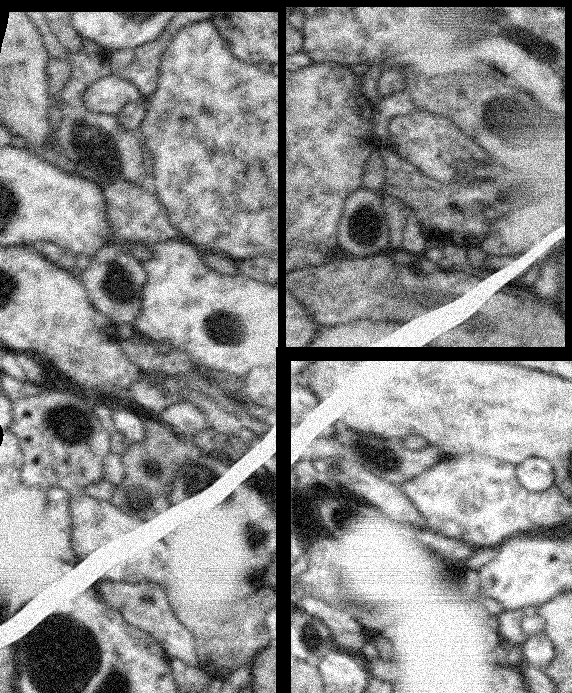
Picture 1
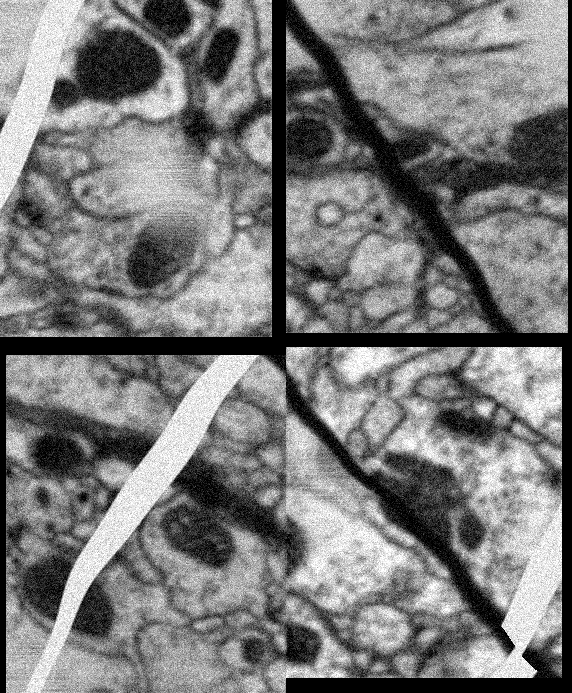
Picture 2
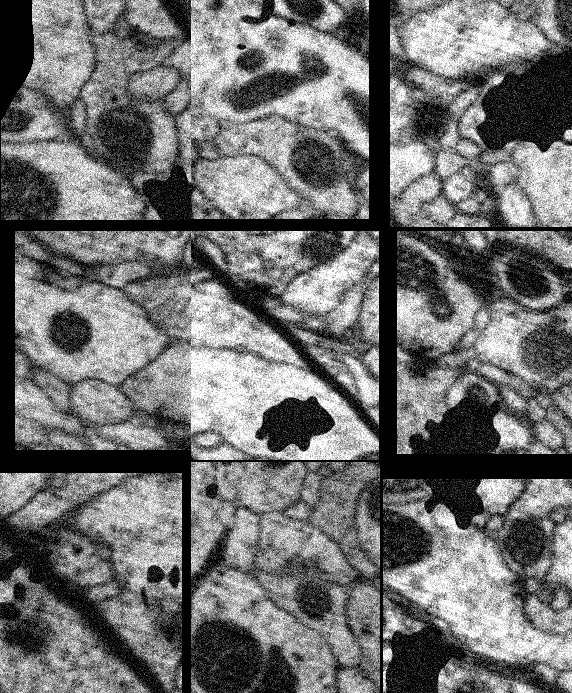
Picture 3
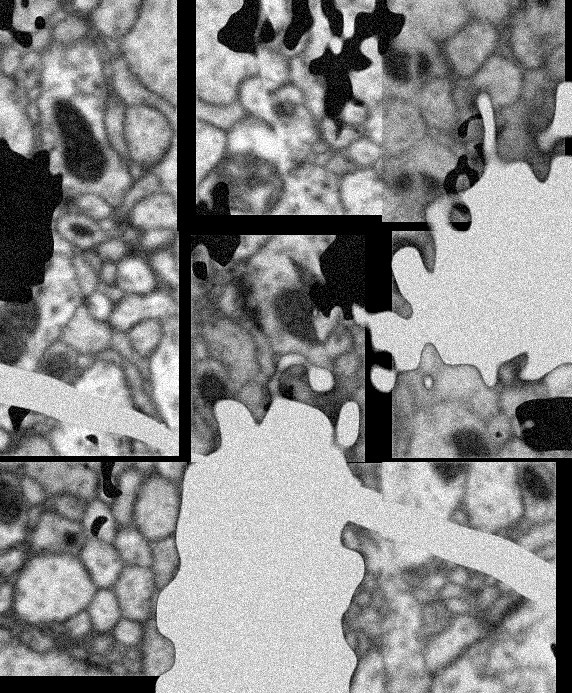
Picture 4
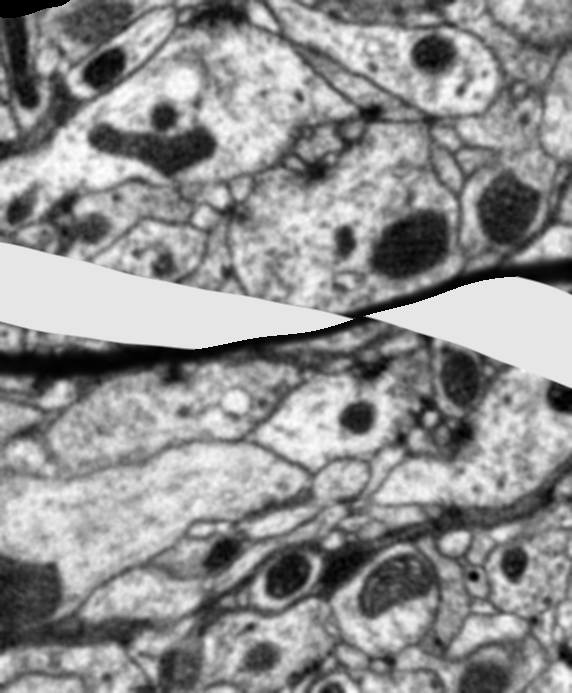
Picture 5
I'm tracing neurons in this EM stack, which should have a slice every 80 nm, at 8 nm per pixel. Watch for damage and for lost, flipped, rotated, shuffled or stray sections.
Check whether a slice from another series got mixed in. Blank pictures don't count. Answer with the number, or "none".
4

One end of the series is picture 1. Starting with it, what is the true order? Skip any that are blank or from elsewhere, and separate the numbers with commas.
1, 3, 5, 2

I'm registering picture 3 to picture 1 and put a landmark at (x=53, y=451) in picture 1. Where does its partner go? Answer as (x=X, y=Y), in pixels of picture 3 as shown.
(x=249, y=471)

